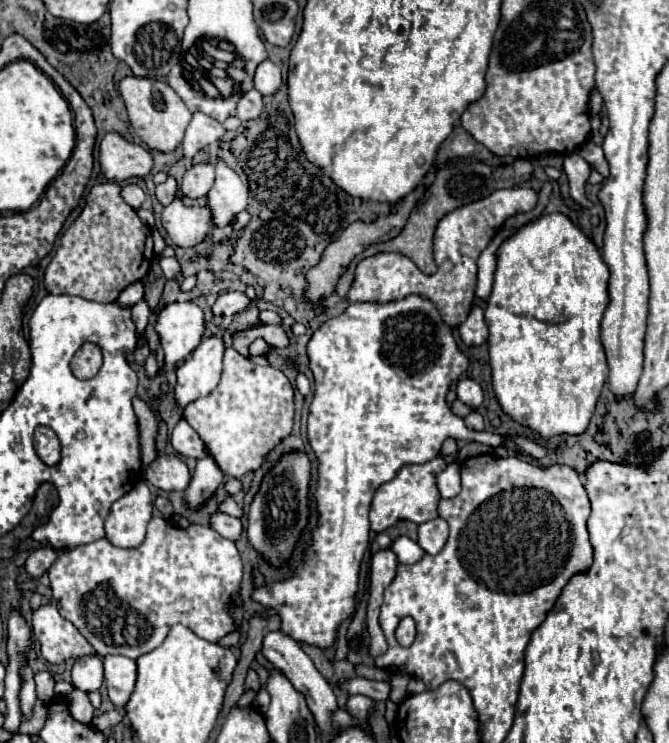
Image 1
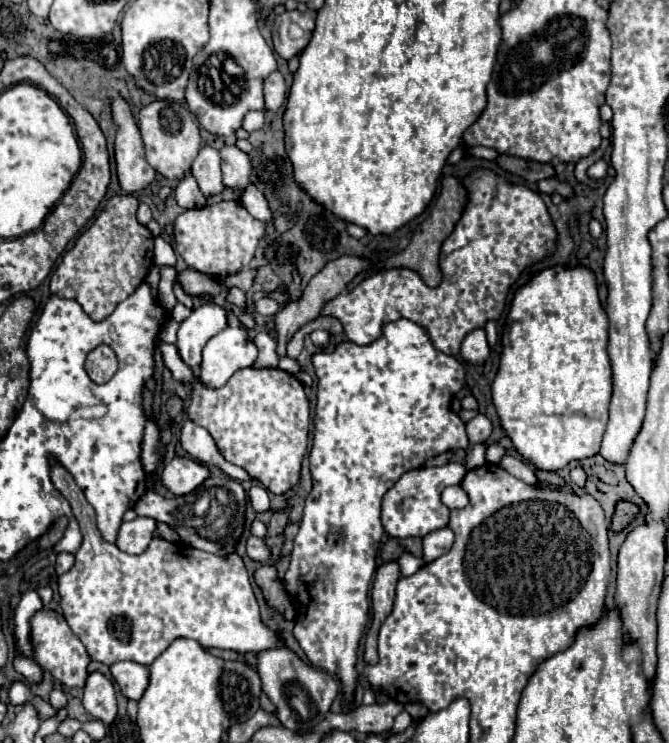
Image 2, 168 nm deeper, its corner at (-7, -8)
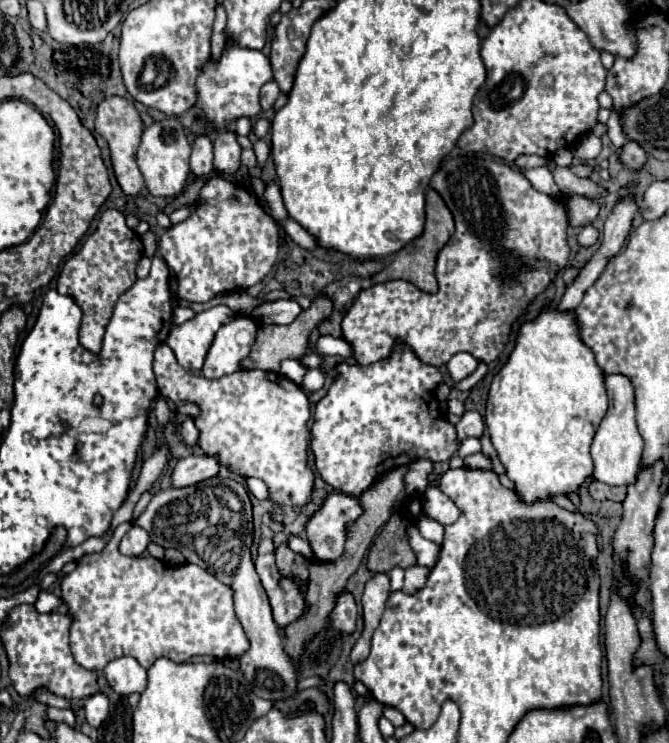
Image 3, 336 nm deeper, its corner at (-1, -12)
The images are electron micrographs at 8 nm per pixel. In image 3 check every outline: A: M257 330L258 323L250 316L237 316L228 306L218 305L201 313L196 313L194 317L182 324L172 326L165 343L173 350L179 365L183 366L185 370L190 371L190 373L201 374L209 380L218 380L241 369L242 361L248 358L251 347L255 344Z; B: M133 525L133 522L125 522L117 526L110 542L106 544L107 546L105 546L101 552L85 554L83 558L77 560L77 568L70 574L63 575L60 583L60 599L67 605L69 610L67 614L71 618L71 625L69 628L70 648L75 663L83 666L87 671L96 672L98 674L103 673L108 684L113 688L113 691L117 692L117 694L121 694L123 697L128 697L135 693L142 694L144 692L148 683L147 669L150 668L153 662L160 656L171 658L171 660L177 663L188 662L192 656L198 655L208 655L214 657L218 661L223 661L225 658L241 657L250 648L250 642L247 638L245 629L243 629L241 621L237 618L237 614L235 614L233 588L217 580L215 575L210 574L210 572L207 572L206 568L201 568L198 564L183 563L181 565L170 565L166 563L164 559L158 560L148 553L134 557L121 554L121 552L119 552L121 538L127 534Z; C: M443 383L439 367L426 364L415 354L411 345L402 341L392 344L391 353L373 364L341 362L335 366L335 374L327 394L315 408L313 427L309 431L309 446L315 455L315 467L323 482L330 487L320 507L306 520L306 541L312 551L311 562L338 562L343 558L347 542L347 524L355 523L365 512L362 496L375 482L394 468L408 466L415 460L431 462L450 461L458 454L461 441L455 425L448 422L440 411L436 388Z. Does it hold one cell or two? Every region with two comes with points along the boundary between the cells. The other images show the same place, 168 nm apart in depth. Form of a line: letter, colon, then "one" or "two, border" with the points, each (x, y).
A: two, border (236, 316), (225, 323), (214, 334), (204, 355), (200, 373)
B: two, border (146, 669), (134, 657), (122, 655), (113, 659), (102, 672)
C: one

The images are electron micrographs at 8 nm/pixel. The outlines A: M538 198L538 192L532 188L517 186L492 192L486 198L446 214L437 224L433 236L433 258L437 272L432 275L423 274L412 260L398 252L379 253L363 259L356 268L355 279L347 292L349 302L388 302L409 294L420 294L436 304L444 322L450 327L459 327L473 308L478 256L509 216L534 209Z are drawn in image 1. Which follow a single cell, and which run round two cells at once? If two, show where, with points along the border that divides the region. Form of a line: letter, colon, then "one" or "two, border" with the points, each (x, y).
A: one

